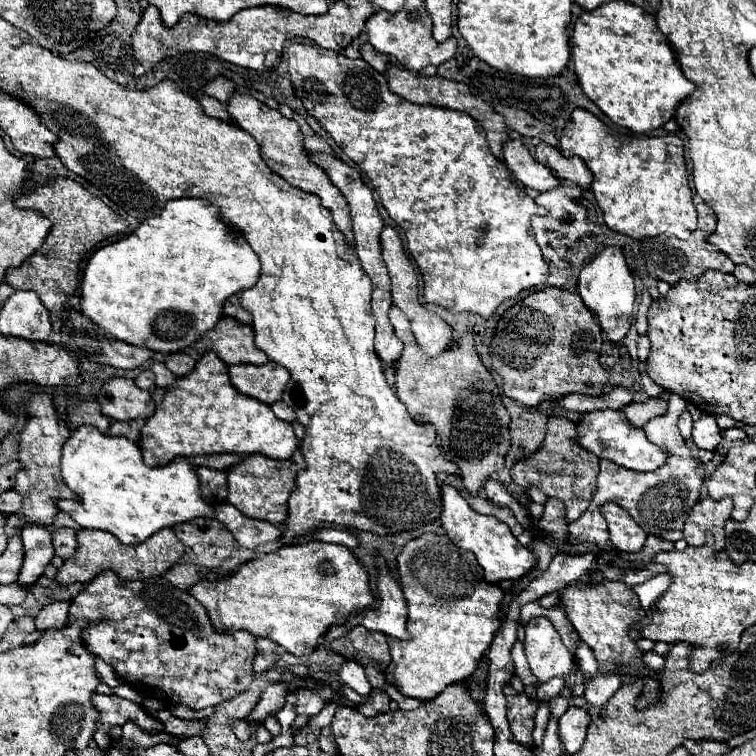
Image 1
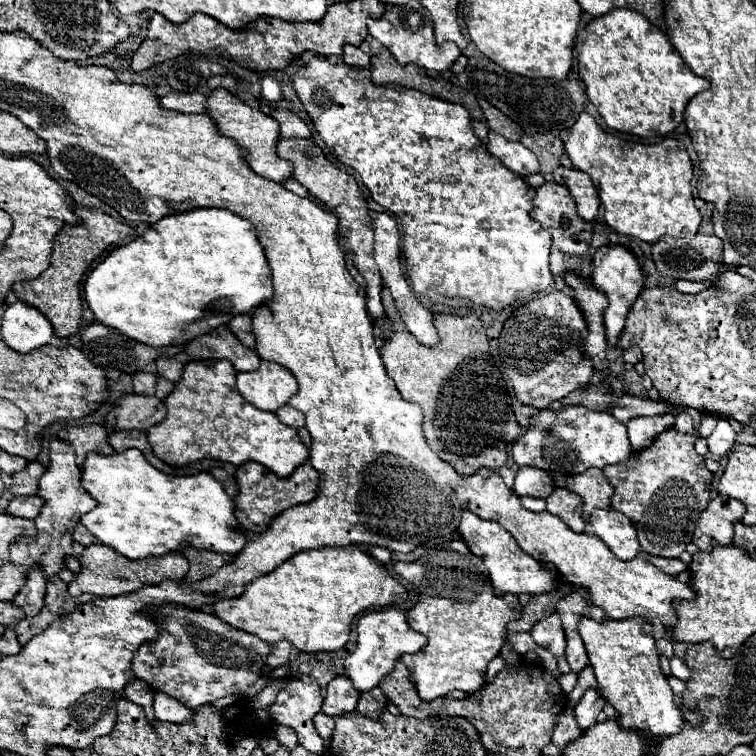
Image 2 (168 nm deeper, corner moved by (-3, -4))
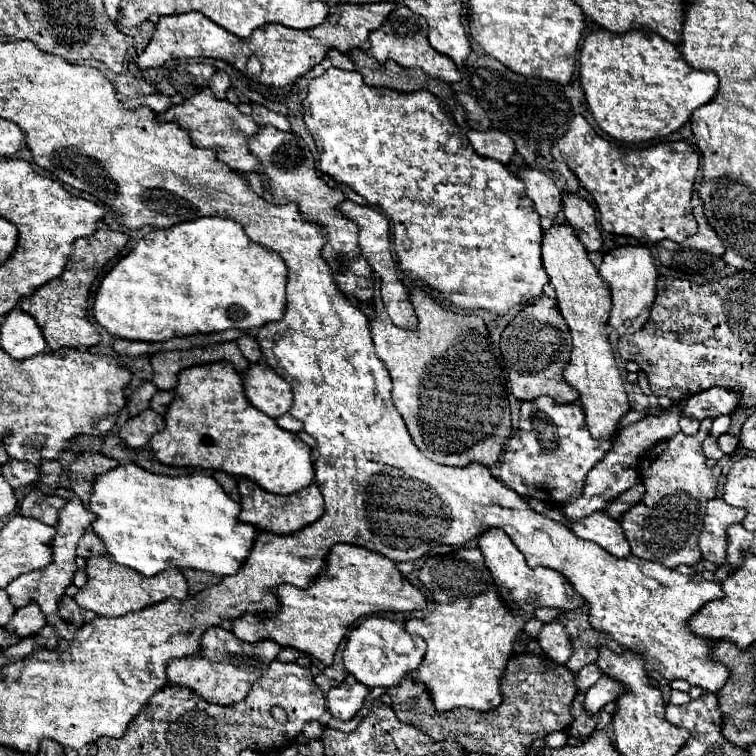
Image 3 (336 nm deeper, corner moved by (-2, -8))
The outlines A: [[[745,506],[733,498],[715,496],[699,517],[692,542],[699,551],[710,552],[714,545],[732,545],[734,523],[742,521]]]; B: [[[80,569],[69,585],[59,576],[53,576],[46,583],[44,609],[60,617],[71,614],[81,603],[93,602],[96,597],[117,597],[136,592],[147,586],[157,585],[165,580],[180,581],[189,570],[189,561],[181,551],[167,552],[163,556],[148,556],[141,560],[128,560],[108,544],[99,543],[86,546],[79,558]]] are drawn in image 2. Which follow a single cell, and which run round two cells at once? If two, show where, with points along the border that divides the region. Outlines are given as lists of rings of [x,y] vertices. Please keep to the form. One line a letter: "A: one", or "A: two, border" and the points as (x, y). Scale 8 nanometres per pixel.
A: one
B: two, border (68, 585), (67, 590), (73, 596), (82, 596), (88, 592), (94, 597)

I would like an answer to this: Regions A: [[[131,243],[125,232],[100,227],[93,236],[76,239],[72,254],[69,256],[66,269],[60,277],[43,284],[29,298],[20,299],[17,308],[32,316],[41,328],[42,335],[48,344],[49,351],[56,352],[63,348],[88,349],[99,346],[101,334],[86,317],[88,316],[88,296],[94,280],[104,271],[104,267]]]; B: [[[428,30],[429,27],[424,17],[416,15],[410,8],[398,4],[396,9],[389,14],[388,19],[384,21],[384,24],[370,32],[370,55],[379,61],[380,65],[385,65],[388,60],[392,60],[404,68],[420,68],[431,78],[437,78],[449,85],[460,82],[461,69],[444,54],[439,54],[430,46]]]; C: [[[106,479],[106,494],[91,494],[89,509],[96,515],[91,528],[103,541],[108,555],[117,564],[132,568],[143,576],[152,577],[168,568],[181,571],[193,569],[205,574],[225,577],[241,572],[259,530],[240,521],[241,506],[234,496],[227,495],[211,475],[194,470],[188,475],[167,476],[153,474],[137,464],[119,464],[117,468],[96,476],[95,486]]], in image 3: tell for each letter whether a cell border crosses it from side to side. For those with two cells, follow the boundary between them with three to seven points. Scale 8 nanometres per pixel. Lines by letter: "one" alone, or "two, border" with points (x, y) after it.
A: one
B: one
C: one

